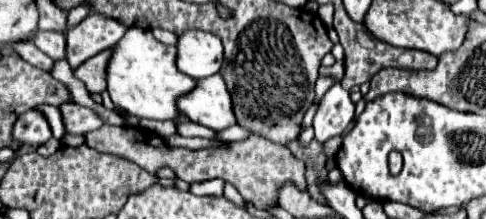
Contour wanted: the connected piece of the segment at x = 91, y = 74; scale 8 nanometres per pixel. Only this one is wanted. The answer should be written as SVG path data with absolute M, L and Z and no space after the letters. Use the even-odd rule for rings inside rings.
M104 50L104 54L98 54L96 58L90 58L84 66L80 66L74 72L74 76L86 84L86 90L88 90L90 96L100 94L100 92L106 90L104 62L108 62L108 50Z

